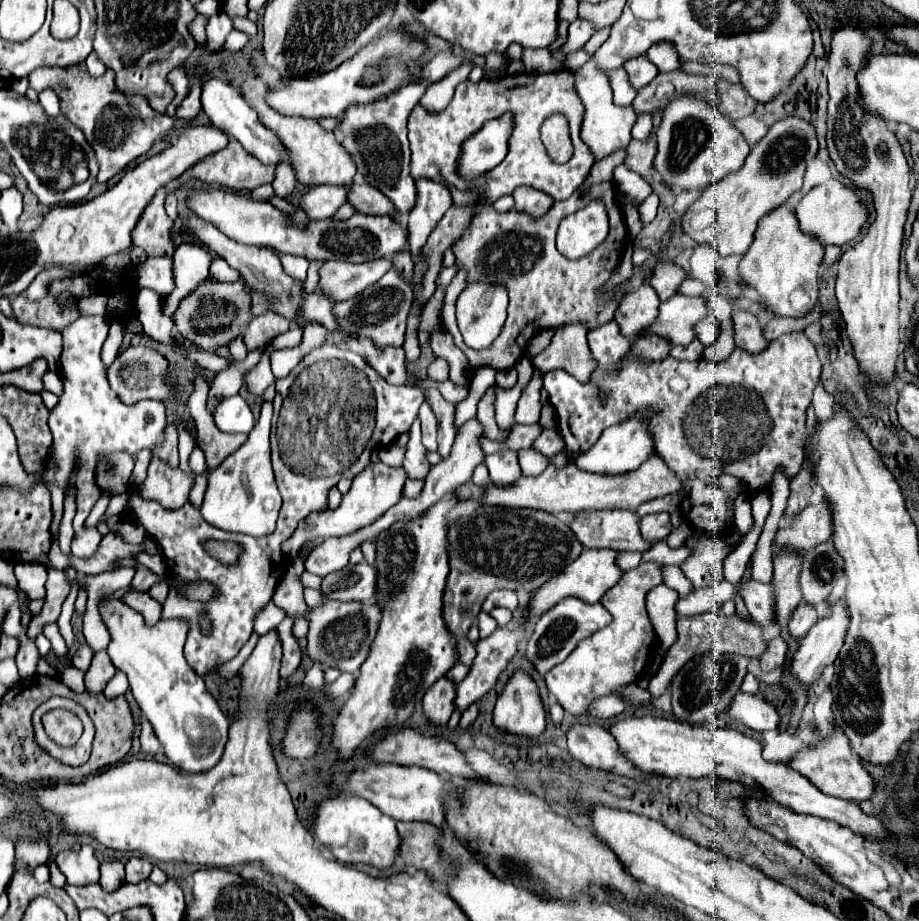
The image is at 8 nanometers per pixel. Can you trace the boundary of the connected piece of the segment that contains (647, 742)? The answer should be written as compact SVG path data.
M631 717L609 727L609 733L617 739L621 751L643 771L659 771L671 777L715 777L737 781L745 787L767 793L775 803L789 807L797 813L817 815L837 821L855 833L867 837L885 839L889 833L875 817L865 815L855 803L847 803L837 797L829 797L819 791L809 779L793 771L785 763L769 763L761 757L761 745L757 739L747 737L735 729L723 729L713 725L689 725L681 721L669 721L663 717Z

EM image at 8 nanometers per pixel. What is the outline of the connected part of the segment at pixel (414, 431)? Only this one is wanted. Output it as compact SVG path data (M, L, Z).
M415 419L409 431L411 439L407 443L407 453L403 459L403 469L407 471L409 477L413 479L423 479L429 473L429 463L425 459L425 447L421 443L421 421Z

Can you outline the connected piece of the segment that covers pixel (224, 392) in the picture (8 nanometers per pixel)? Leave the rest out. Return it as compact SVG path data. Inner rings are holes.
M268 344L260 347L255 351L249 351L245 361L237 361L233 359L229 347L219 347L217 355L225 357L229 361L229 365L219 371L213 379L213 387L209 391L207 401L207 409L213 415L215 409L223 399L239 393L241 385L243 385L243 375L247 373L248 369L254 367L261 359L264 350Z

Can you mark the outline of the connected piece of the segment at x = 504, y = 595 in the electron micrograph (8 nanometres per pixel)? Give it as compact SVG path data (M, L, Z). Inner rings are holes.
M493 591L483 603L483 611L489 613L495 607L507 607L513 611L517 605L519 605L519 599L515 591Z

